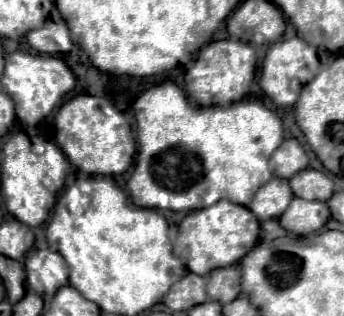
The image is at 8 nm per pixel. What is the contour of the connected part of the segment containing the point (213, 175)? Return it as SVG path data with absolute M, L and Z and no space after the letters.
M162 82L142 92L132 108L138 126L138 156L136 168L126 186L132 202L144 208L189 212L212 206L220 198L248 206L256 190L272 178L272 172L268 168L272 152L284 140L288 140L283 138L280 116L252 98L232 102L230 106L200 106L190 102L190 98L174 82Z

